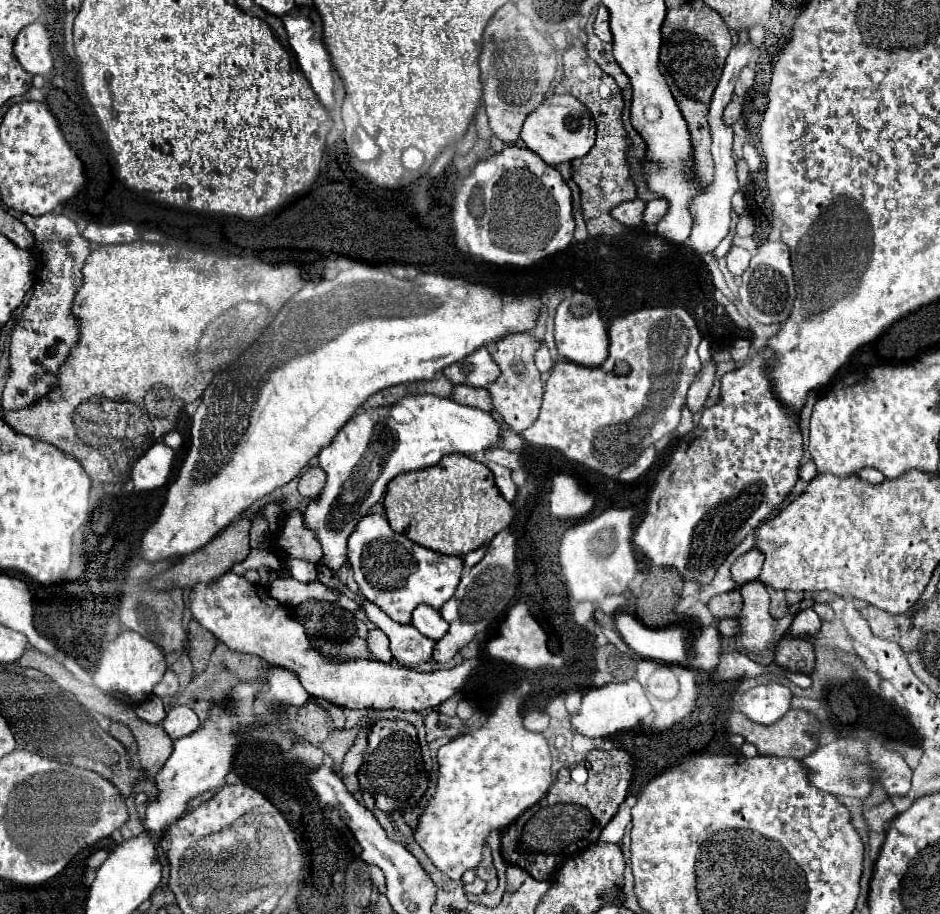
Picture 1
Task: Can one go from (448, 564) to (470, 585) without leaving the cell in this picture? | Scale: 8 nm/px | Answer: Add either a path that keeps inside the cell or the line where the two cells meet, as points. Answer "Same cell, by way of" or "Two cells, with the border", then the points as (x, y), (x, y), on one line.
Two cells, with the border (440, 611), (442, 610), (442, 607), (454, 596), (454, 593), (456, 592), (458, 585), (460, 584), (462, 573), (465, 572), (466, 568)

